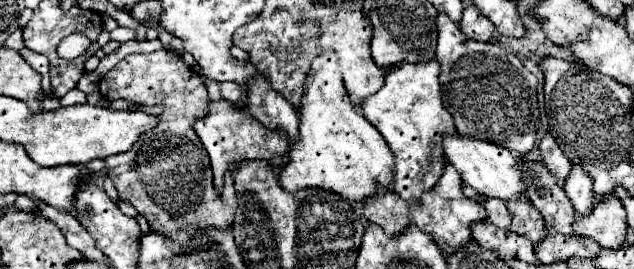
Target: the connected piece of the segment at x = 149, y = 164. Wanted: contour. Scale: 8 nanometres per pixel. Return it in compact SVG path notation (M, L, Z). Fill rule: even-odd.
M161 48L151 54L125 56L115 68L111 68L99 80L99 92L107 100L125 98L129 102L137 102L143 106L161 106L163 108L161 116L157 116L159 118L157 126L151 128L149 132L143 132L129 152L115 154L105 160L107 174L111 176L111 180L119 192L119 198L133 204L135 210L147 218L151 228L155 228L157 232L163 232L165 236L171 236L183 248L191 244L189 240L197 230L205 230L207 226L219 226L219 228L231 226L233 214L235 214L235 204L237 204L233 186L223 186L223 190L217 190L213 186L213 174L211 174L207 152L191 128L191 120L207 114L209 98L207 98L207 88L203 84L203 76L191 72L177 52Z

